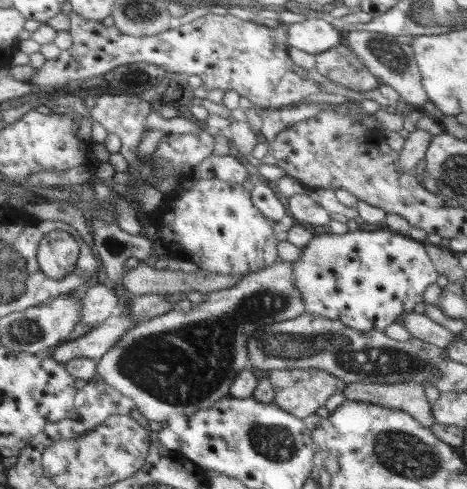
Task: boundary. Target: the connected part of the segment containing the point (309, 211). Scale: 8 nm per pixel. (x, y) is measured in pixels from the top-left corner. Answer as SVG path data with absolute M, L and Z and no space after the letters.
M295 194L284 199L284 203L289 207L289 212L293 216L293 221L304 224L311 229L330 224L330 212L319 206L308 194Z

